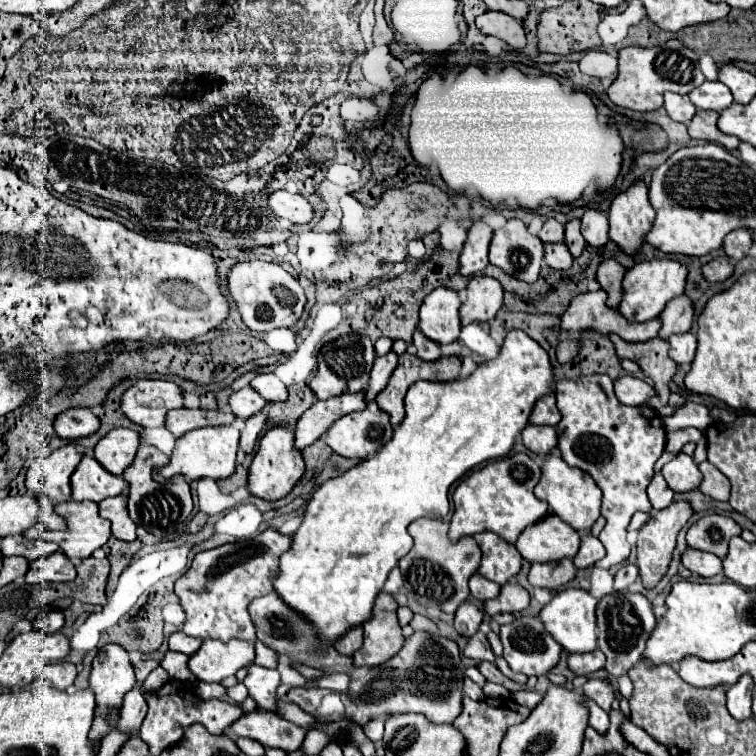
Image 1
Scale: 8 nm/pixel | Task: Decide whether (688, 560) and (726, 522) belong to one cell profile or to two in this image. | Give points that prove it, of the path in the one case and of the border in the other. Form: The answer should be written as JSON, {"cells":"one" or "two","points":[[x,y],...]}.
{"cells":"two","points":[[689,548],[713,553],[713,555],[716,555],[717,557],[723,559]]}

